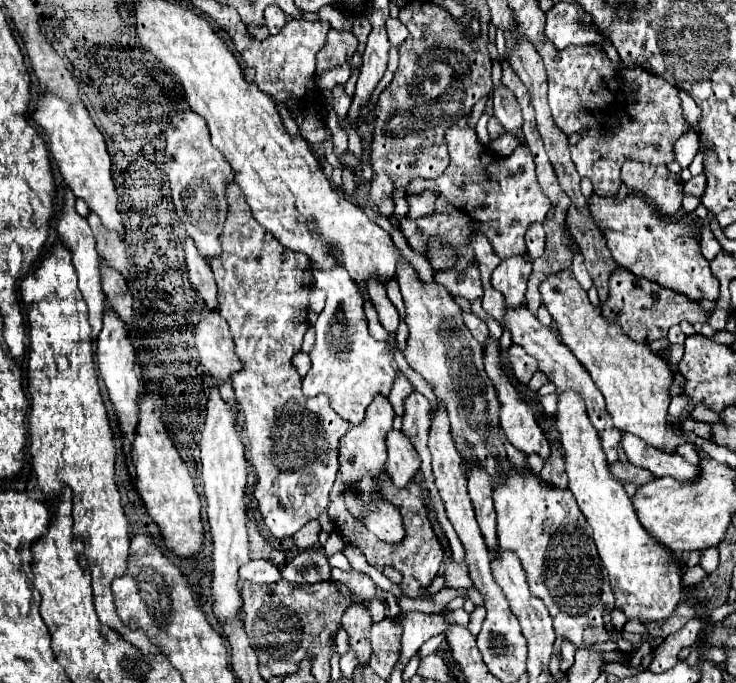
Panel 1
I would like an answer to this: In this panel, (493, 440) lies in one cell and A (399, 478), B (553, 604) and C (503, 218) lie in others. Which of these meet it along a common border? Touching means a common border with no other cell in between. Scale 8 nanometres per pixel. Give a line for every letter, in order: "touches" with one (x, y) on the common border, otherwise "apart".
A: apart
B: touches (504, 479)
C: touches (444, 286)

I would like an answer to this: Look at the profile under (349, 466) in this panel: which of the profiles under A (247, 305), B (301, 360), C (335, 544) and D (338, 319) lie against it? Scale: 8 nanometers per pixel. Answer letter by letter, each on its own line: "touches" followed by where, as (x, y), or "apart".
A: touches (338, 447)
B: apart
C: apart
D: touches (367, 408)

